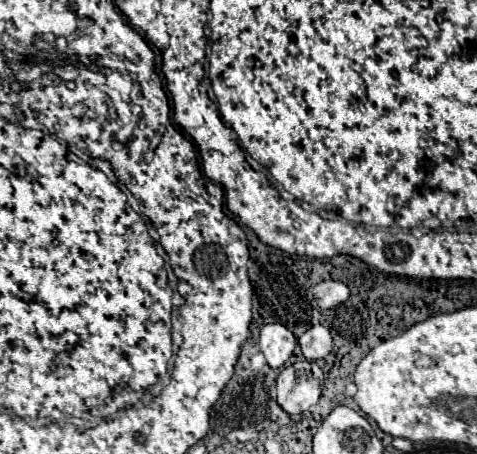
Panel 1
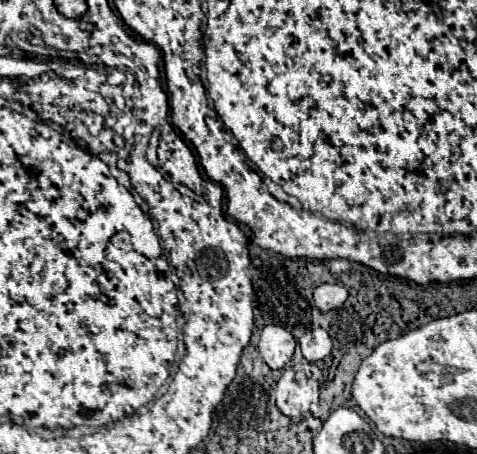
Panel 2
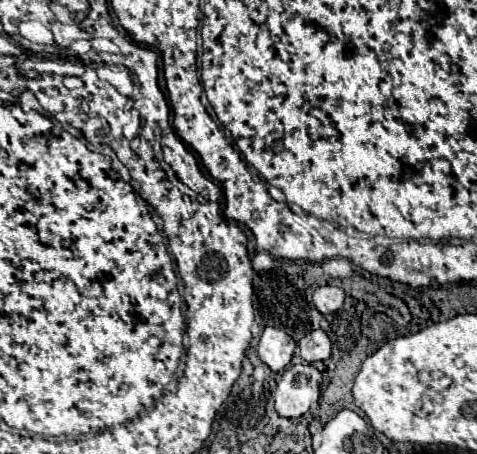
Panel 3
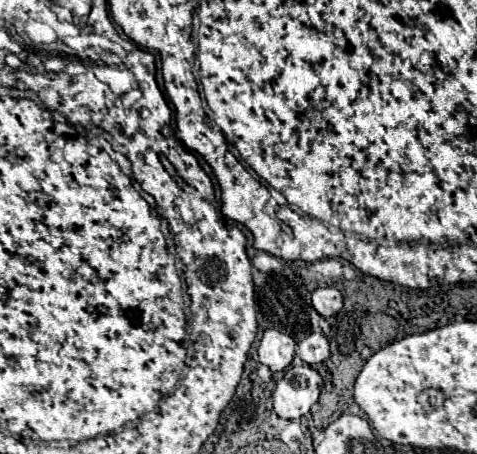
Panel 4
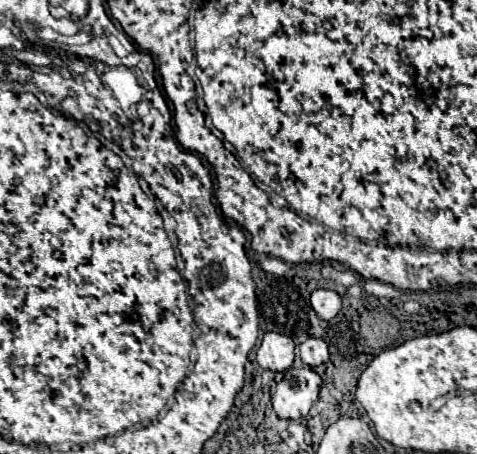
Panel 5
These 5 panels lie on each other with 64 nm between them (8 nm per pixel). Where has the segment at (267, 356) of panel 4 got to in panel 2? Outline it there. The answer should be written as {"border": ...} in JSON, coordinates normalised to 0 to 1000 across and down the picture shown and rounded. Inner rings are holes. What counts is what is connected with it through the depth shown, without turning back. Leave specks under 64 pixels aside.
{"border":[[[579,714],[549,722],[541,771],[570,815],[587,815],[608,797],[616,780],[616,762],[621,762],[621,749],[600,722]]]}

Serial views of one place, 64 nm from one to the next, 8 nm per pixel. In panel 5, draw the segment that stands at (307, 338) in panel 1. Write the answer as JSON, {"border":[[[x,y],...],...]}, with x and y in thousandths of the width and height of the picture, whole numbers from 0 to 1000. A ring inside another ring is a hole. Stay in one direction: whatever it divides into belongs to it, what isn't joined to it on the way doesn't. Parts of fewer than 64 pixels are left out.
{"border":[[[646,744],[625,767],[633,797],[646,806],[667,806],[688,793],[688,758],[675,744]]]}

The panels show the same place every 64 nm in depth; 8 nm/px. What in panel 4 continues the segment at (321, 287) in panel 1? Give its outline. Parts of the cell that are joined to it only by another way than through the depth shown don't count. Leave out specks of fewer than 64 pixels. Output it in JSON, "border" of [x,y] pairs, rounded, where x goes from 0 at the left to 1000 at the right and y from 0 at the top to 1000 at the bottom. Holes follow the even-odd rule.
{"border":[[[662,634],[654,643],[654,674],[679,700],[692,700],[717,678],[717,648],[709,634]]]}

